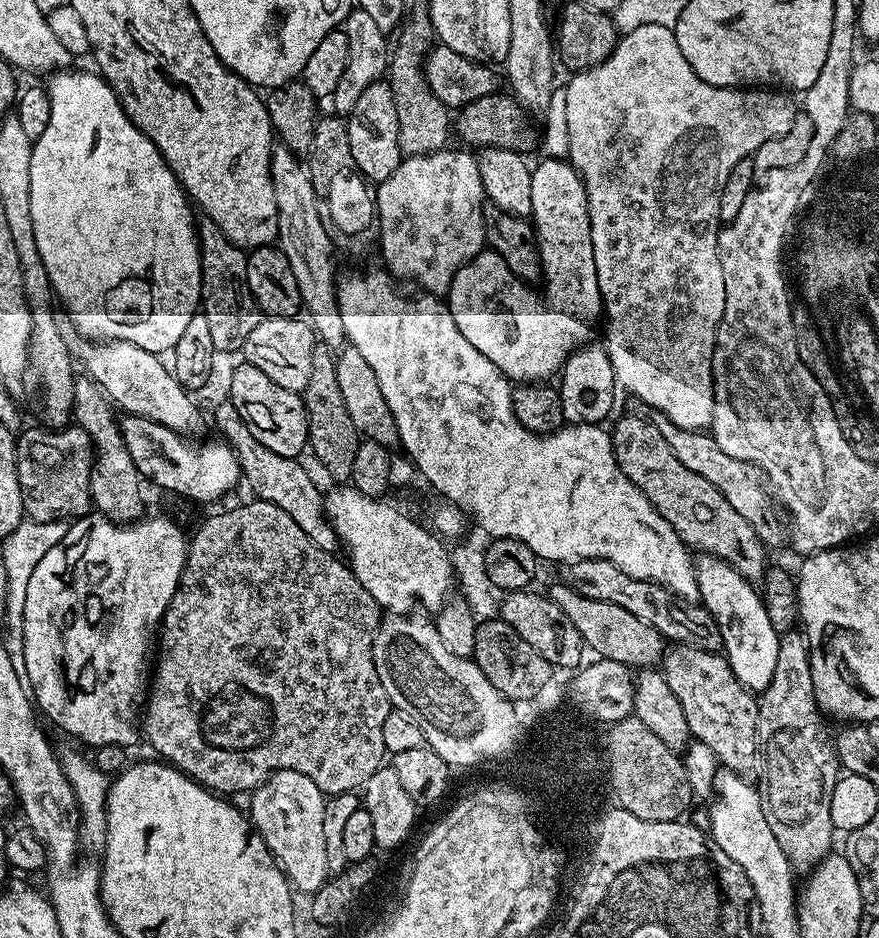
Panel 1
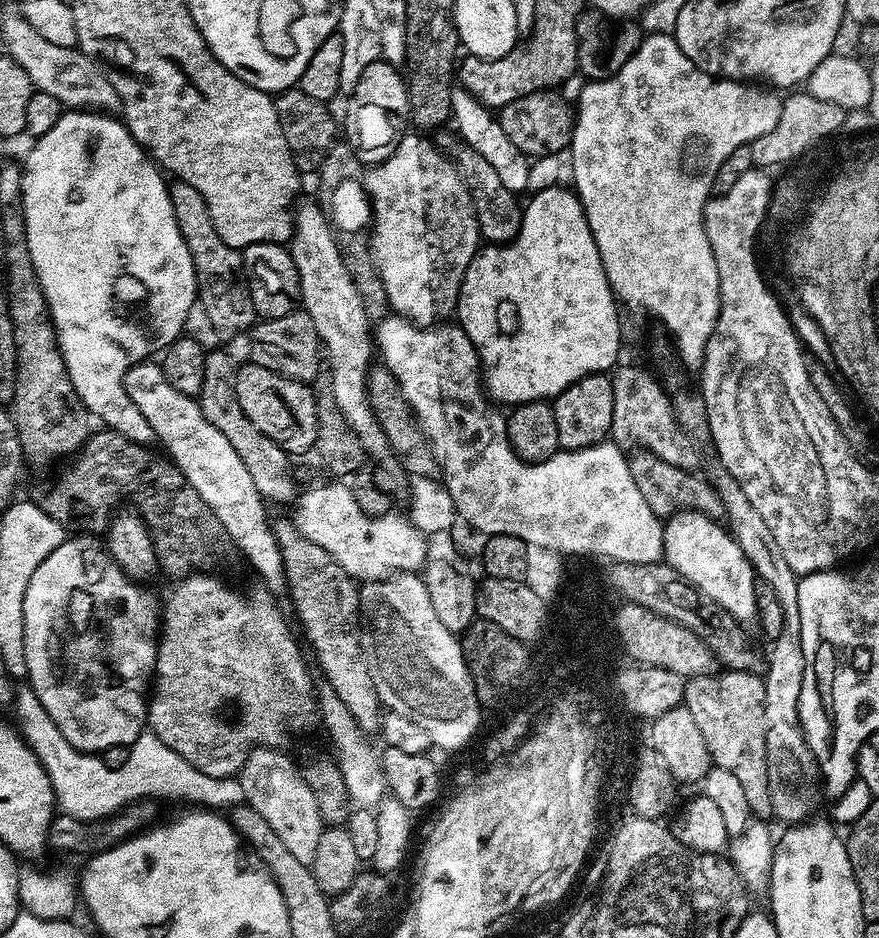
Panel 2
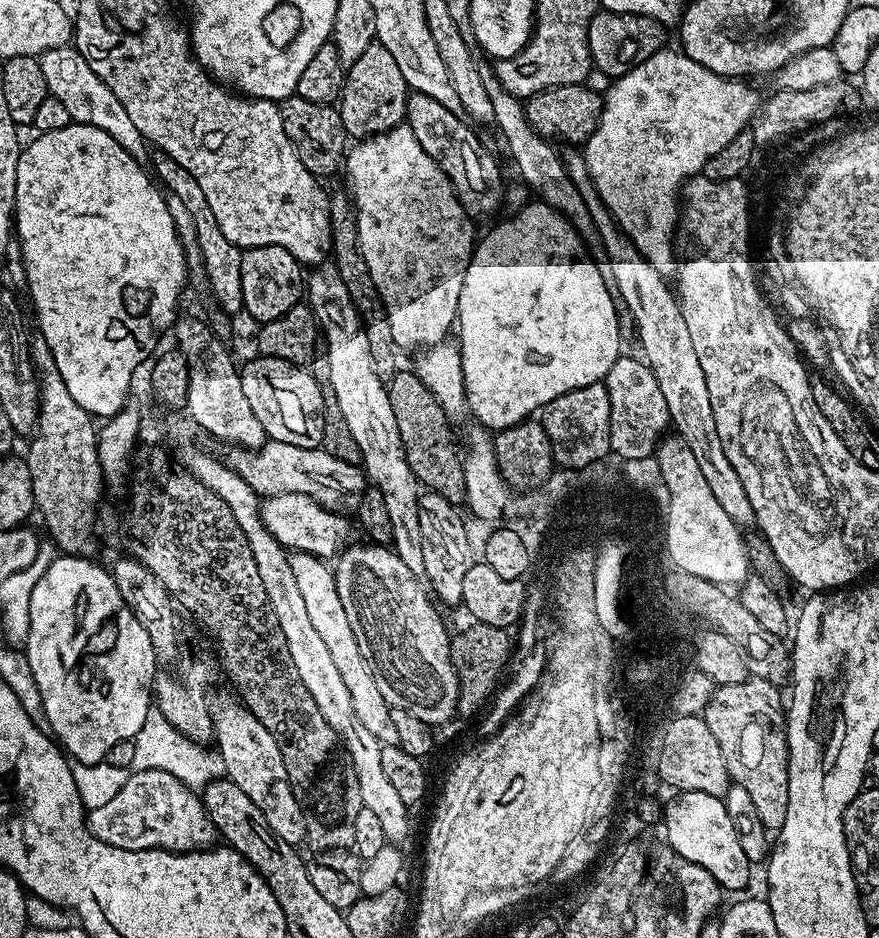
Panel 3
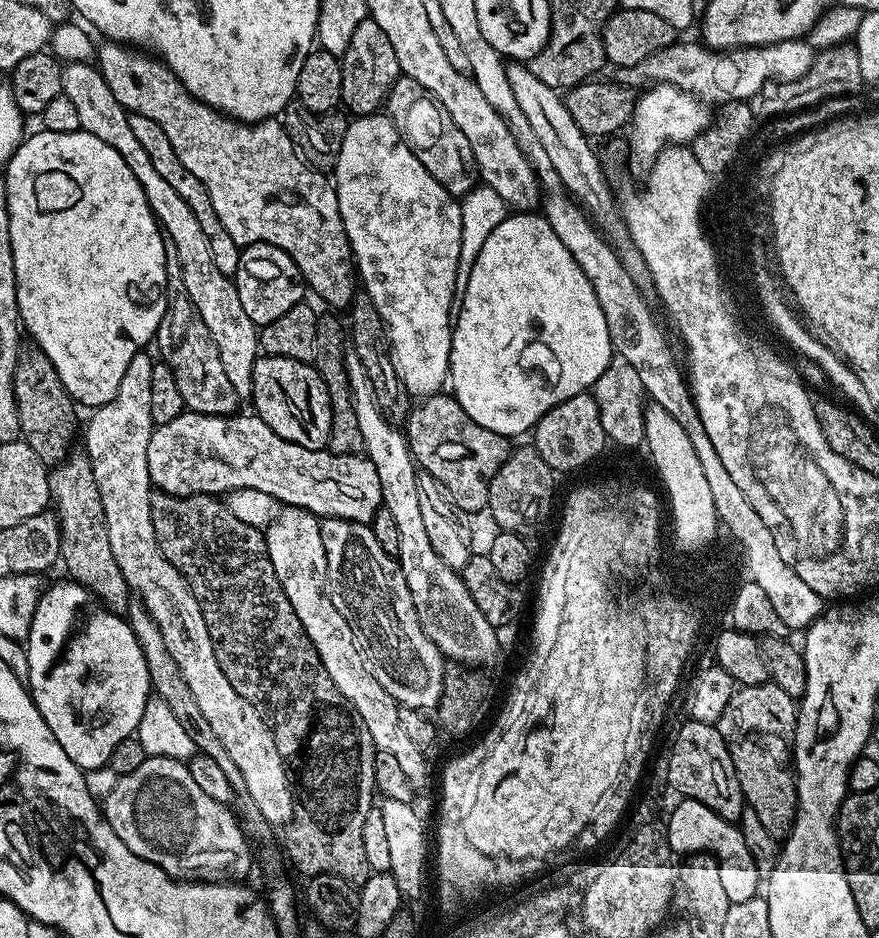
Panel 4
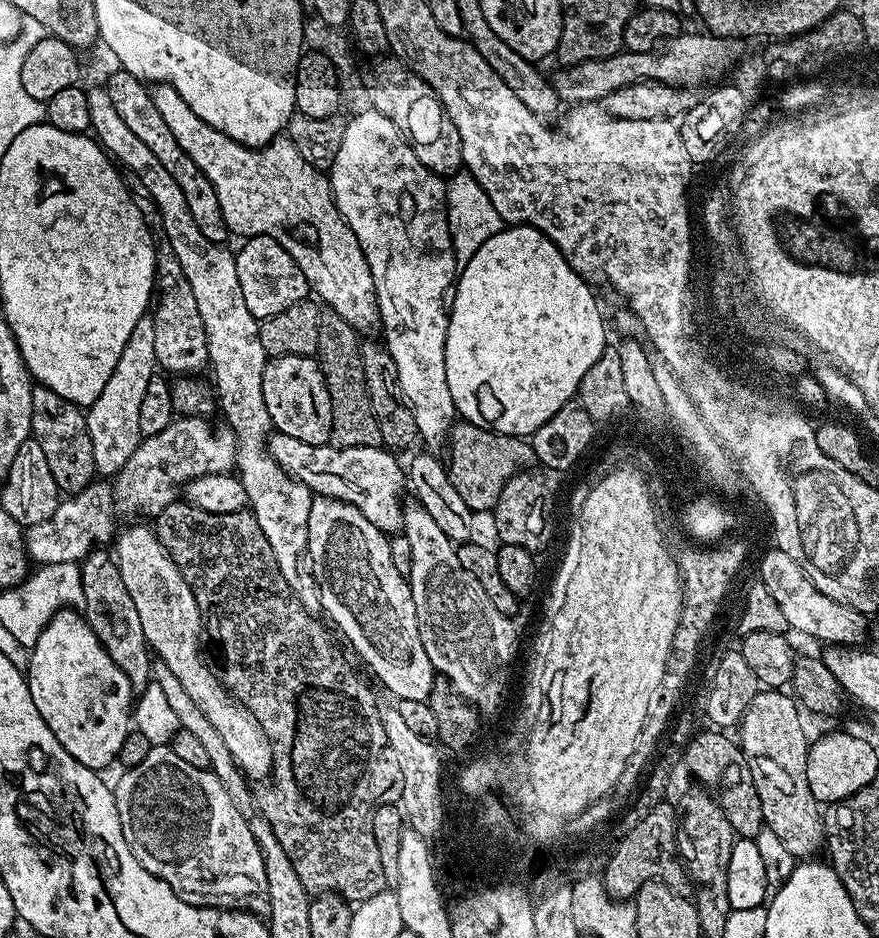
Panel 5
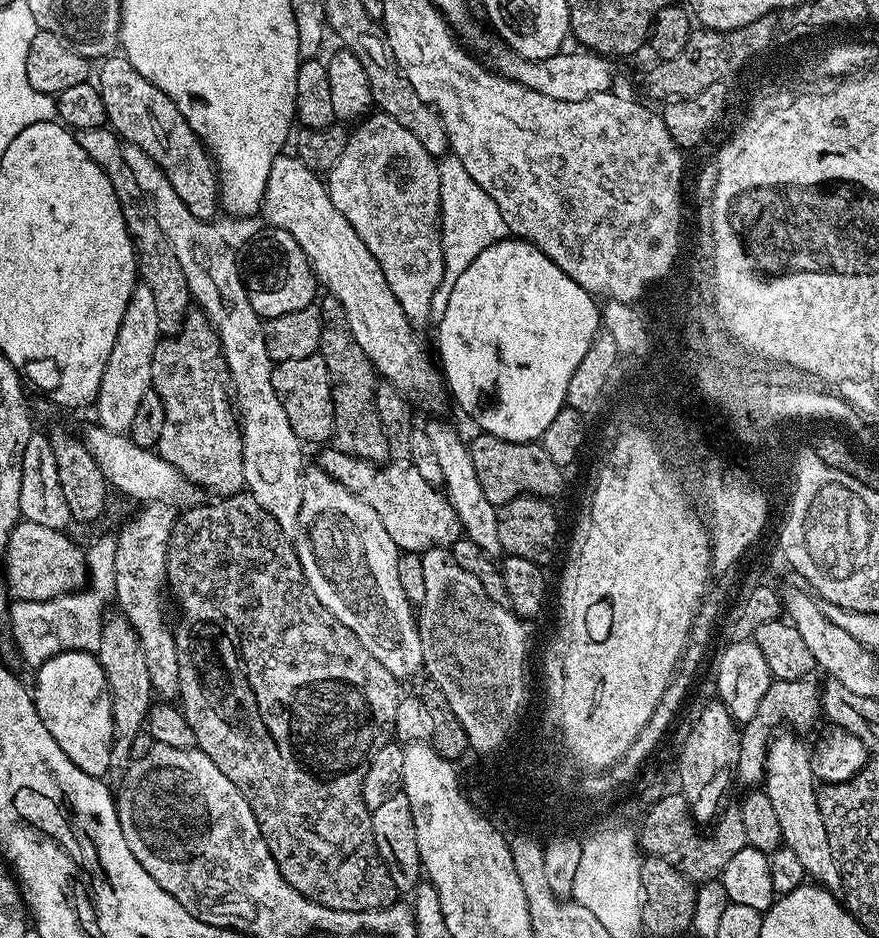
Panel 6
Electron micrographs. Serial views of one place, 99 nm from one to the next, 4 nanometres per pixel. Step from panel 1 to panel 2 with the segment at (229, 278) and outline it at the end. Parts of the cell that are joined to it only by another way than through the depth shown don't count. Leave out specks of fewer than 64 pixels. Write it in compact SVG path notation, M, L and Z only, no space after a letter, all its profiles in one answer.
M173 179L168 184L168 193L174 206L174 218L178 218L178 230L182 230L186 250L190 250L190 258L194 262L198 304L201 309L204 307L205 318L224 336L232 336L243 328L251 329L257 315L250 298L241 249L222 242L218 230L214 230L210 210L206 210L206 198L202 198L202 194L198 194L190 182Z

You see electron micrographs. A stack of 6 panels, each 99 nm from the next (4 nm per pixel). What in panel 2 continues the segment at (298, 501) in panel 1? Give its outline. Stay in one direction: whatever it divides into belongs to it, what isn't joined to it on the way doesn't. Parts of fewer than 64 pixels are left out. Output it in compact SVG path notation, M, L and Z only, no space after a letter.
M212 351L205 355L204 361L206 371L202 373L202 390L198 403L202 414L206 414L206 422L218 426L218 430L226 434L230 446L238 450L238 458L242 458L250 478L254 478L254 486L258 486L258 494L265 501L291 505L297 499L298 487L296 488L296 480L292 477L292 468L288 465L289 453L283 452L273 440L262 434L262 430L258 430L258 426L254 426L254 422L250 422L250 418L246 418L242 405L238 402L237 361L232 361L224 352Z

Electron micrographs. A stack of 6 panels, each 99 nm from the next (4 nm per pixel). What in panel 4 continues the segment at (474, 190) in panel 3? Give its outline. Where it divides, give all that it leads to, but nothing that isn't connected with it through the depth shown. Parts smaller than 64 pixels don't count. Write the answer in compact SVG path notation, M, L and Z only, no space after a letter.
M401 75L394 82L386 101L386 114L399 130L400 137L410 146L410 150L430 170L434 178L450 195L461 198L478 184L476 159L466 135L453 122L450 113L436 101L414 78Z

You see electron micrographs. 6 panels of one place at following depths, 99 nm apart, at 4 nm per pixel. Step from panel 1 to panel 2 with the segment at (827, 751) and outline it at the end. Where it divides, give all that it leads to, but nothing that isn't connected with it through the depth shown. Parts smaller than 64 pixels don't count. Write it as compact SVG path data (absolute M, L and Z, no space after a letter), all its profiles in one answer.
M716 466L710 475L712 489L718 494L718 498L724 507L724 516L733 538L738 542L742 554L750 562L752 571L757 577L766 582L774 589L774 594L778 594L778 602L782 605L782 630L778 633L778 638L771 641L772 649L766 652L766 671L762 679L766 686L766 702L764 703L764 725L766 726L766 760L768 762L768 781L770 782L770 800L772 802L772 816L775 819L785 820L783 823L788 826L795 826L805 823L813 815L812 812L820 804L822 797L822 777L820 767L810 754L810 746L804 737L804 731L798 718L798 694L802 694L802 674L806 670L806 654L802 654L802 618L798 614L798 577L794 570L790 570L790 565L786 563L786 558L774 538L770 534L766 521L758 515L758 510L754 510L750 498L746 498L742 486L732 477L723 466Z

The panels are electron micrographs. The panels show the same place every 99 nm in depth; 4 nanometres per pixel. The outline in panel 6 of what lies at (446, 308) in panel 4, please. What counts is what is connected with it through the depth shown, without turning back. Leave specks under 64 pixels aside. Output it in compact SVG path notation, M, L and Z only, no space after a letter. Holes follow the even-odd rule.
M372 114L355 127L346 150L342 150L342 158L327 173L328 193L346 222L354 226L354 234L366 242L366 250L378 258L378 266L382 266L394 298L398 298L398 306L402 306L413 325L420 326L440 283L446 280L439 163L394 118ZM432 420L429 424L425 423L423 429L426 438L430 438L434 446L438 462L442 465L444 479L442 491L452 504L463 535L470 542L474 542L474 546L481 548L487 556L499 557L502 549L498 542L498 518L496 517L498 508L490 502L490 498L486 498L486 494L482 494L482 486L478 483L469 445L466 440L464 444L463 438L456 433L455 426L447 424L444 420Z

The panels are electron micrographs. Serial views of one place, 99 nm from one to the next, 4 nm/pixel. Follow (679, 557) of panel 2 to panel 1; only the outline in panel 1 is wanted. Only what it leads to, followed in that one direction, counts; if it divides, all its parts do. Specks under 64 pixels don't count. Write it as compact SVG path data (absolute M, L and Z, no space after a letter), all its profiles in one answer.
M701 555L695 561L699 603L714 618L720 631L722 655L728 661L730 670L734 670L734 678L742 682L753 694L763 694L766 686L770 686L770 678L774 678L774 666L778 663L778 646L781 633L770 626L770 618L766 615L763 595L754 589L753 581L742 578L738 570L734 570L717 556Z

